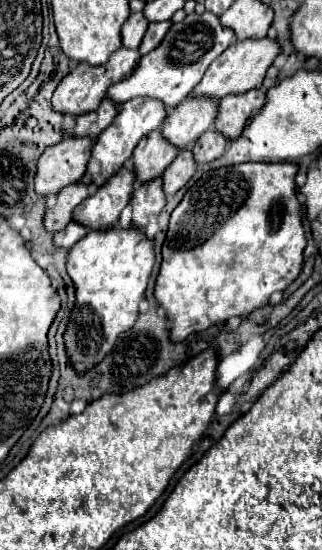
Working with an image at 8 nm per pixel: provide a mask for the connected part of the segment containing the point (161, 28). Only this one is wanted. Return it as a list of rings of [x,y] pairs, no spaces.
[[[167,20],[167,22],[151,22],[149,28],[147,28],[147,32],[145,32],[145,36],[143,36],[139,52],[141,54],[149,54],[153,48],[157,48],[157,44],[161,44],[161,40],[165,38],[165,34],[169,32],[171,24],[173,24],[171,20]]]

